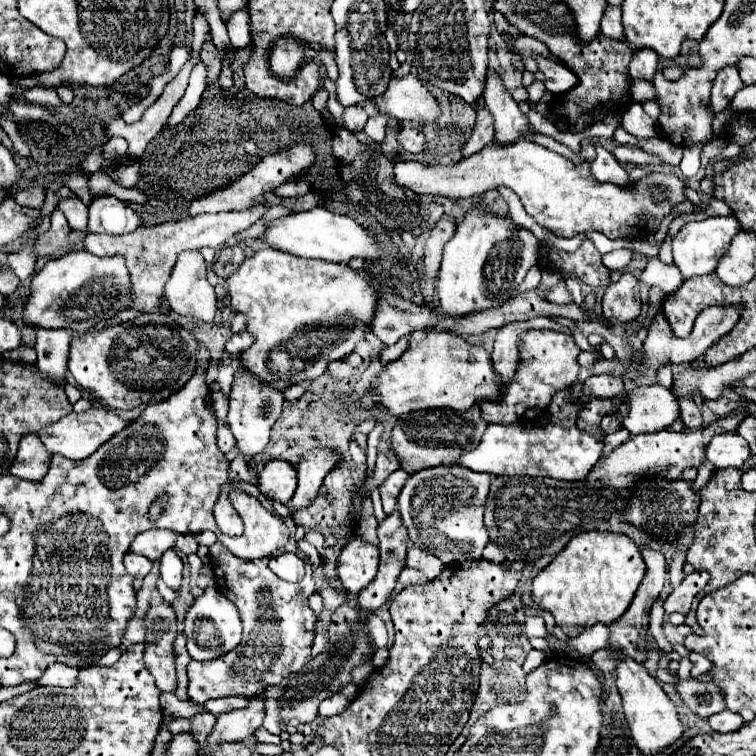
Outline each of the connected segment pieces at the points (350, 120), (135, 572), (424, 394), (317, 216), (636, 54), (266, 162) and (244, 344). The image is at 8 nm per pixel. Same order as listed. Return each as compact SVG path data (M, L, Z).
M348 106L342 114L340 126L350 132L360 132L366 126L366 120L368 120L368 114L362 106Z
M128 552L128 554L124 556L124 566L126 566L126 570L128 570L134 578L144 578L144 576L150 572L152 562L150 562L146 556L142 556L142 554Z
M434 326L410 334L404 354L382 368L378 378L360 398L360 408L370 410L374 406L384 406L394 416L432 408L452 408L464 412L472 408L476 400L484 402L498 398L498 386L500 378L496 376L490 356L482 346L474 346L462 336Z
M322 206L270 220L266 224L266 232L264 232L262 240L270 248L288 252L292 256L318 258L318 260L340 262L340 264L346 264L354 256L360 256L364 260L376 260L380 256L380 248L378 248L376 240L356 220L352 220L350 216L334 214Z
M640 48L632 52L632 62L628 66L630 78L652 80L658 66L658 54L652 48Z
M296 144L296 148L290 148L288 152L278 152L272 156L266 156L260 164L256 164L248 174L244 174L242 178L238 178L236 182L232 182L226 188L214 190L208 196L200 196L196 198L196 202L190 204L190 216L198 216L198 214L206 214L206 212L228 212L228 210L240 210L240 208L248 208L252 204L266 204L264 196L266 192L272 192L274 186L286 182L290 176L302 172L304 168L308 168L314 162L314 152L310 144Z
M240 332L240 334L234 334L234 336L226 342L224 350L226 350L228 354L240 354L240 352L244 352L244 348L248 348L250 344L252 344L252 334Z

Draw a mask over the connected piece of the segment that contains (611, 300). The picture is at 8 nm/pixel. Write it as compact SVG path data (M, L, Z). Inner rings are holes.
M622 272L620 280L606 288L602 298L602 314L614 326L624 326L640 316L640 284L630 272Z

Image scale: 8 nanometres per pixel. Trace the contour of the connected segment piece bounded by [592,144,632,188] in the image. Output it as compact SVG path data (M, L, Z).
M598 144L598 156L592 162L592 174L596 176L596 180L600 180L600 182L612 182L612 184L616 184L620 188L628 188L628 184L632 184L628 172L600 144Z

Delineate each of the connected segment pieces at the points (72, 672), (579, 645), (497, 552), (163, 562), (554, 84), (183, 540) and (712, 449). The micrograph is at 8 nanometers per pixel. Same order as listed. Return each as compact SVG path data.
M50 664L44 674L36 680L38 686L72 686L76 684L76 676L78 676L78 668L70 668L66 664Z
M595 624L584 630L578 638L568 638L568 644L574 646L580 654L592 654L598 648L608 646L610 631L607 625Z
M488 544L484 548L484 554L482 556L486 560L490 560L490 562L504 562L506 560L506 554L504 554L504 550L498 544Z
M170 548L170 550L166 550L162 554L162 558L160 558L160 576L172 590L180 588L180 582L182 582L182 560L176 554L174 548Z
M542 56L534 58L540 66L540 72L546 76L544 84L550 92L558 94L558 92L568 92L568 88L574 88L578 82L578 76L564 64L556 64L554 60L544 60Z
M179 534L174 548L176 550L180 550L185 555L189 555L197 552L198 543L193 535Z
M718 434L712 438L710 446L706 448L706 458L718 468L742 468L746 458L750 456L748 442L740 434Z

